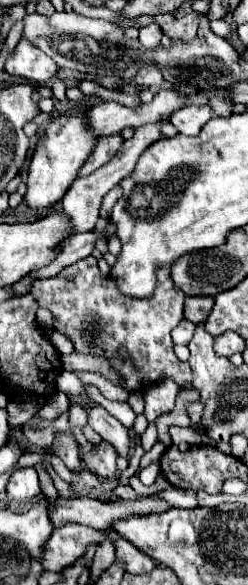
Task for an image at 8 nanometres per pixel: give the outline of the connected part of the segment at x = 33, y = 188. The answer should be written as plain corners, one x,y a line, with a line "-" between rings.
69,110
61,114
59,118
51,120
43,138
39,138
27,178
25,202
29,208
51,208
55,202
59,202
95,148
97,138
91,138
91,134
83,130
83,114
87,114
87,110

